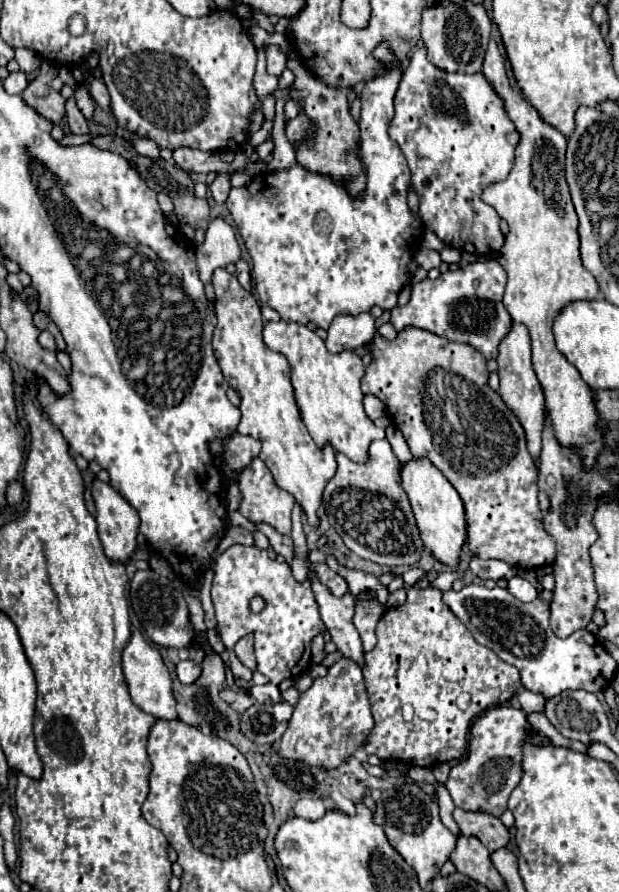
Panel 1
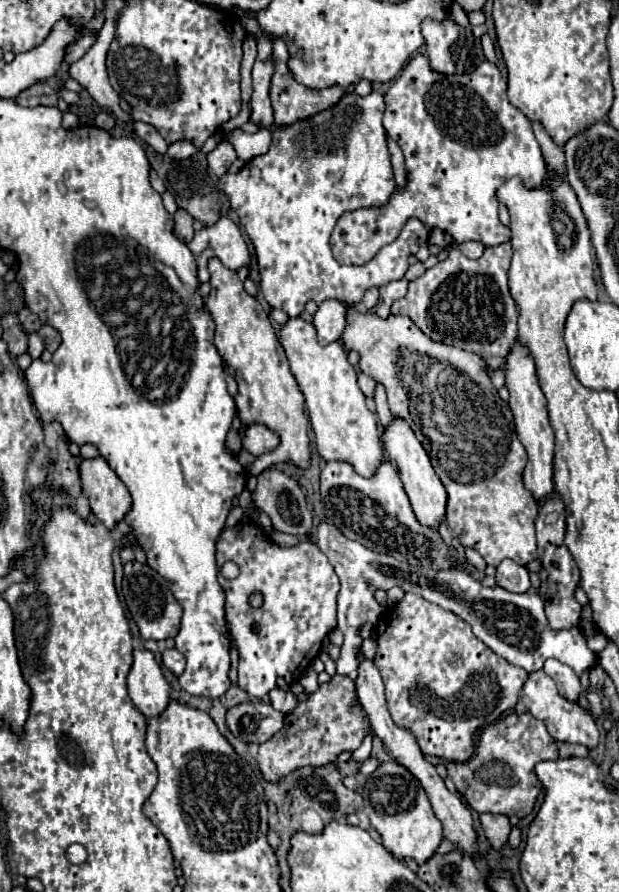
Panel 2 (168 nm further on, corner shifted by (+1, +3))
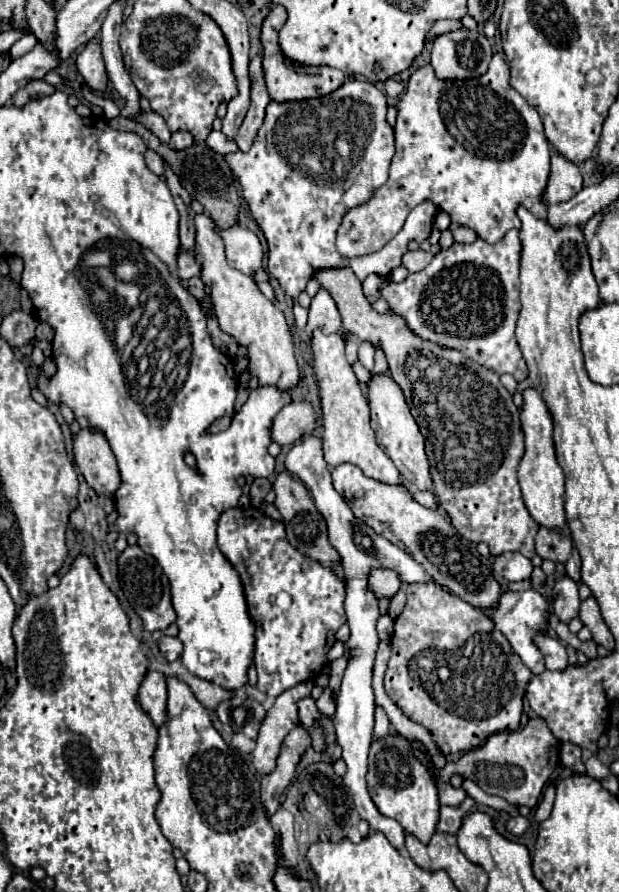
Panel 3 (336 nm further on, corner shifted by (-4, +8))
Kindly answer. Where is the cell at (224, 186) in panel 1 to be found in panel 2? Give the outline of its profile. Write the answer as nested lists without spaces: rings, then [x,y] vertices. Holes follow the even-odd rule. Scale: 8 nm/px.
[[[222,139],[222,141],[216,145],[216,149],[208,153],[208,167],[212,169],[212,173],[214,173],[216,177],[222,177],[236,159],[238,159],[238,155],[236,155],[232,143],[226,141],[226,139]]]

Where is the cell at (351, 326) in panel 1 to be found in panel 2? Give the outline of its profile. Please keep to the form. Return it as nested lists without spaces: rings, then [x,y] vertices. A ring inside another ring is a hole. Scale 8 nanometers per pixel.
[[[326,299],[318,305],[312,325],[318,331],[320,345],[328,345],[342,337],[344,325],[346,325],[346,311],[348,311],[346,305],[336,299]]]

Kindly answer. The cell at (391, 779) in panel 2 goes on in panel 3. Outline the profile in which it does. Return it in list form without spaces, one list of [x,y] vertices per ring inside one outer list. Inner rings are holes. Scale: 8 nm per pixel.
[[[389,734],[371,744],[367,786],[373,804],[383,816],[397,820],[407,834],[413,834],[423,844],[429,844],[439,822],[439,794],[425,766],[413,756],[411,744],[407,740]]]

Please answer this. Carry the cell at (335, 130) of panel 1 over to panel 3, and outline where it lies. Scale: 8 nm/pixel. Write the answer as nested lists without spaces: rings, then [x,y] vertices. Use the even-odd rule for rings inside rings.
[[[273,6],[269,16],[263,22],[263,32],[261,32],[261,44],[263,44],[263,70],[265,70],[265,82],[267,82],[267,90],[271,100],[277,102],[289,102],[289,100],[309,100],[309,98],[317,98],[317,96],[325,96],[335,92],[345,80],[347,76],[337,70],[337,68],[329,68],[329,66],[321,66],[321,68],[299,68],[293,64],[287,64],[287,58],[281,54],[277,36],[281,26],[287,20],[287,12],[283,6]]]

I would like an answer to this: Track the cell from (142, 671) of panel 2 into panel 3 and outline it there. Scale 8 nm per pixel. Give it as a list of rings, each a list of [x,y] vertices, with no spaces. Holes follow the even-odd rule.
[[[149,670],[145,674],[139,686],[139,702],[155,726],[161,726],[167,714],[167,680],[161,672]]]

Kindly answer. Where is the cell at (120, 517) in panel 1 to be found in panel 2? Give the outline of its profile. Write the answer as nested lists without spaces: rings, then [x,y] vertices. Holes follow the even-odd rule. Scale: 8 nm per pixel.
[[[104,457],[82,459],[80,479],[82,491],[88,495],[96,519],[112,529],[132,507],[132,497],[126,485],[110,469]]]

